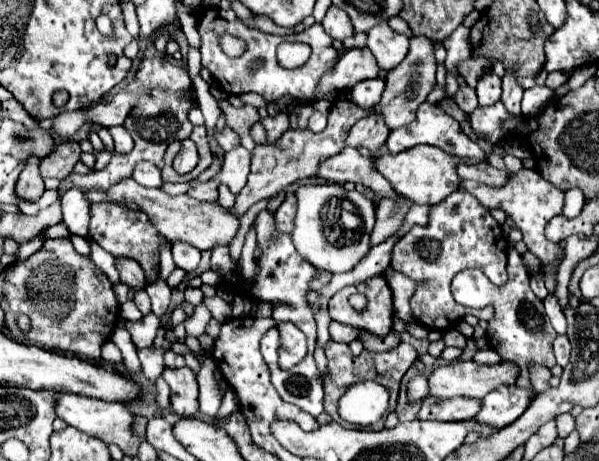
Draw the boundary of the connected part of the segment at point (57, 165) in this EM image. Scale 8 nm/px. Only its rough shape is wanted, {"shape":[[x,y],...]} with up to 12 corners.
{"shape":[[76,141],[60,143],[40,163],[42,177],[64,179],[80,161]]}

